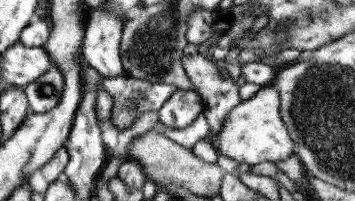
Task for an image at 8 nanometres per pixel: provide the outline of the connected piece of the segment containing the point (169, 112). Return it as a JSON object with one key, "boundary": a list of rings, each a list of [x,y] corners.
{"boundary":[[[177,89],[158,111],[159,121],[168,128],[186,128],[203,112],[201,96],[194,90]]]}

